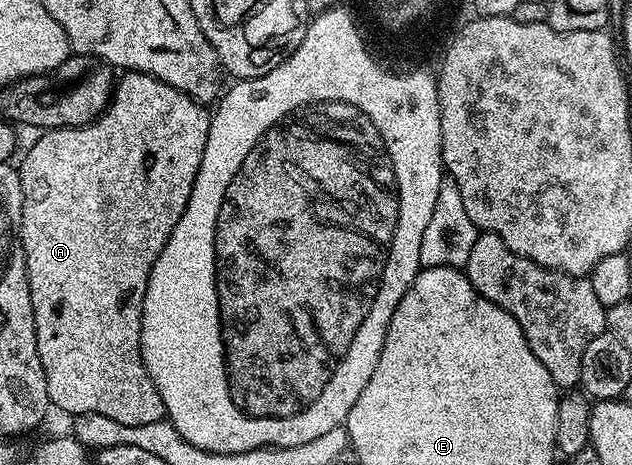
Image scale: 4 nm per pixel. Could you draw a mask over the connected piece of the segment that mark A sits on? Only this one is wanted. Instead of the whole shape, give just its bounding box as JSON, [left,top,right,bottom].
[18,71,212,427]

